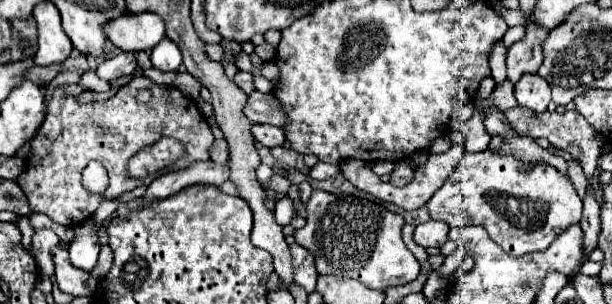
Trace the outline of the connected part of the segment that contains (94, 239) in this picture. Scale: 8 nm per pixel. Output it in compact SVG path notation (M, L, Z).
M86 220L82 226L76 228L76 238L72 240L68 252L70 252L70 262L86 272L92 272L98 260L100 244L98 236L92 232L92 220Z

